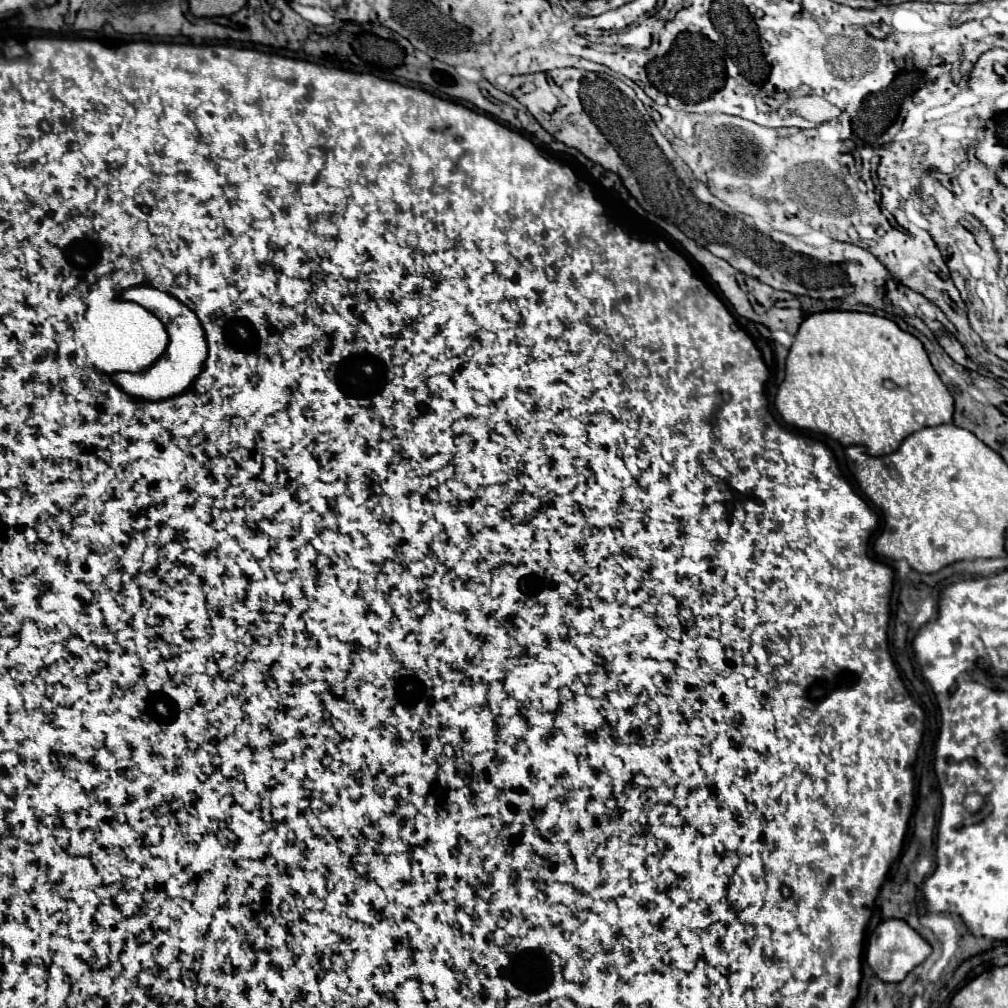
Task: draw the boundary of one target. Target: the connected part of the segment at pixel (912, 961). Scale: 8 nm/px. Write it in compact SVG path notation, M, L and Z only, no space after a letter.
M887 919L879 923L879 927L869 937L867 963L883 983L901 983L909 971L913 971L929 957L929 953L931 953L931 945L915 929L911 929L905 921Z

